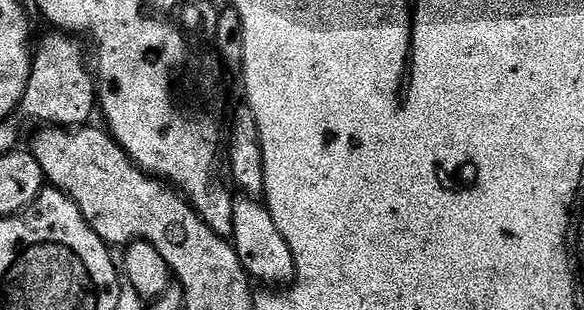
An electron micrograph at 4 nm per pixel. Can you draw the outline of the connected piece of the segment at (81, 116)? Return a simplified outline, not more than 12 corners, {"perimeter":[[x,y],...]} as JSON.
{"perimeter":[[48,33],[19,117],[83,128],[98,110],[85,43]]}

